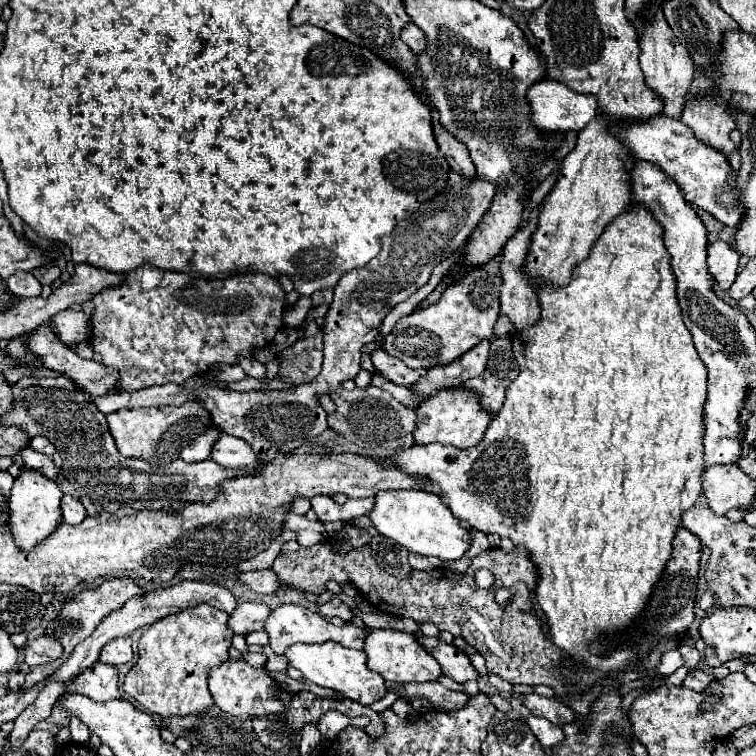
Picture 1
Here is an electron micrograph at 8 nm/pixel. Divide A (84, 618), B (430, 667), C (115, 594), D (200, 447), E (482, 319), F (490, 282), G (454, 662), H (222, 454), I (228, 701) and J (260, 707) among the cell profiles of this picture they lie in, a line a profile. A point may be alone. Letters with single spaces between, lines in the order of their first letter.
A C
B
D
E F
G
H
I J

